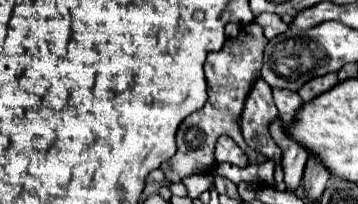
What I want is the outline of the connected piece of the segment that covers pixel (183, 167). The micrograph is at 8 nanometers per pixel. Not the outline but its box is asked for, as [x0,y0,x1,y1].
[161,23,267,183]

